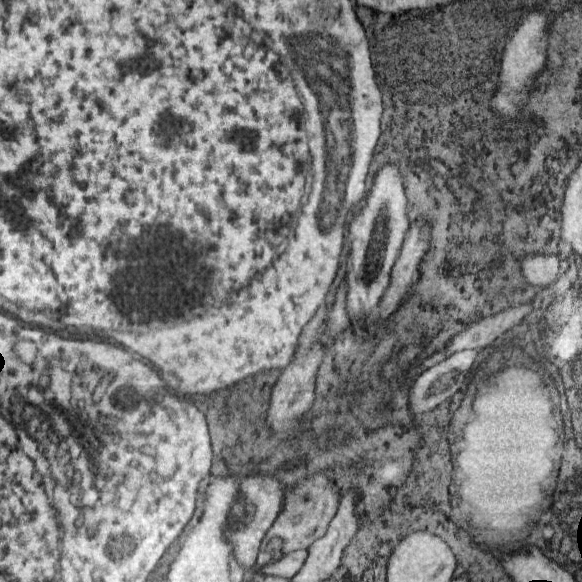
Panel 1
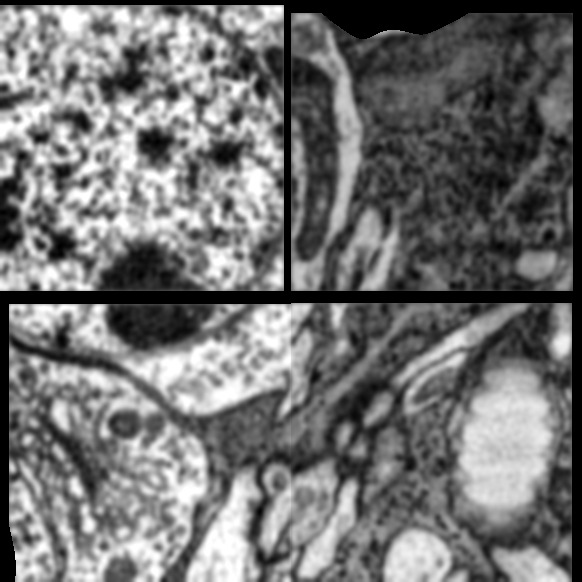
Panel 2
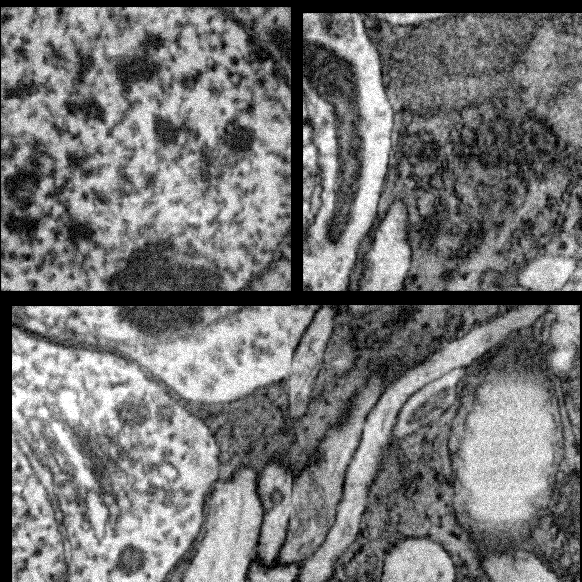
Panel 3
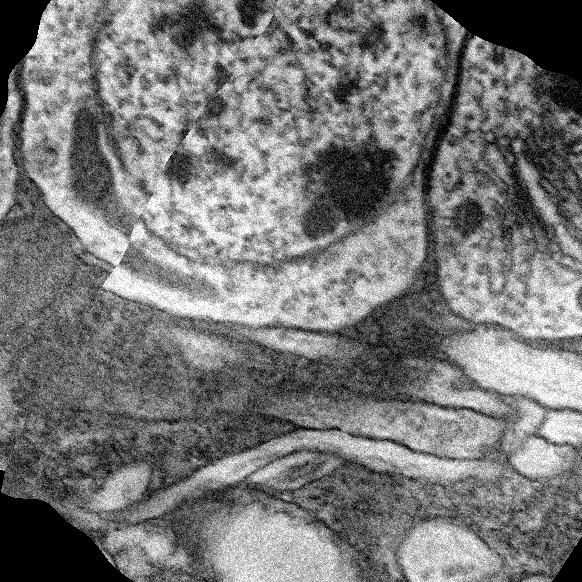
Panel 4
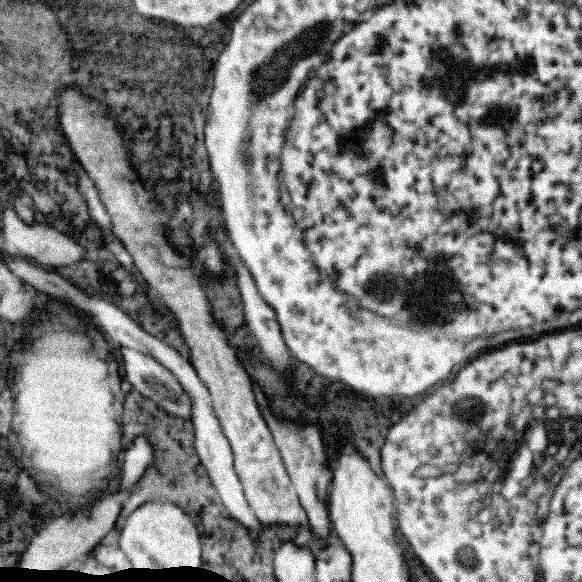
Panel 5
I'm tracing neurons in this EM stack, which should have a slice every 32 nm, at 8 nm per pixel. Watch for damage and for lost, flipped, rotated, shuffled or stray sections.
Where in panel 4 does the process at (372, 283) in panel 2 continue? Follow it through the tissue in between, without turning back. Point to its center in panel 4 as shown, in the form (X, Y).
(201, 350)

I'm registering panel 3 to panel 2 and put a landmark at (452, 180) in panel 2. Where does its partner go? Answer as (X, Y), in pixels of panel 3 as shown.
(465, 193)

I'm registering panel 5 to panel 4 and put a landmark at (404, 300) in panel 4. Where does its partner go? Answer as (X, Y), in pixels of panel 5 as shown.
(361, 402)

